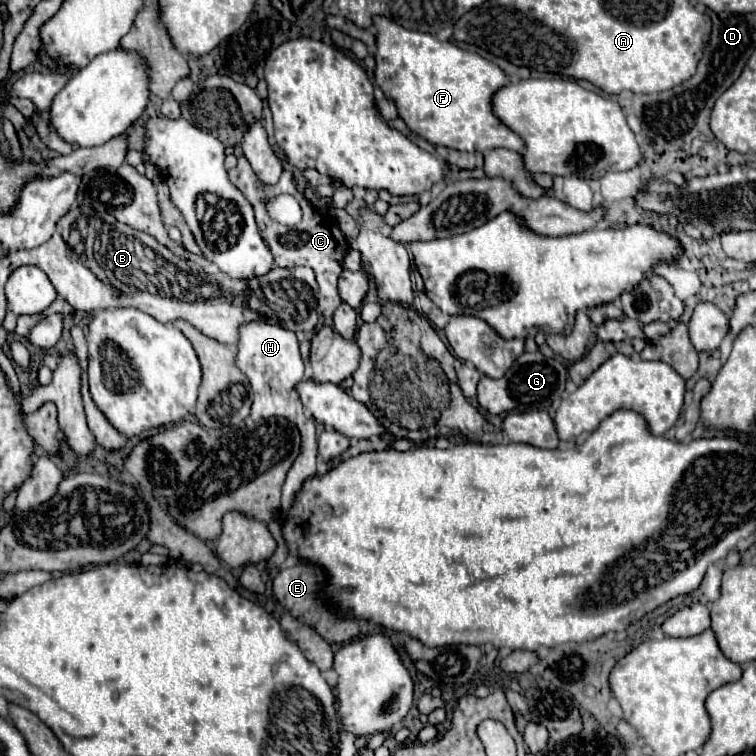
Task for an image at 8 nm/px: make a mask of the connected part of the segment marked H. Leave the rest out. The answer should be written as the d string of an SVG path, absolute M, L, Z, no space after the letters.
M266 321L244 323L238 329L236 367L248 377L248 381L252 385L254 401L252 401L250 417L254 421L268 419L268 417L286 417L298 427L298 431L302 435L300 465L292 465L292 469L288 471L286 483L282 487L282 511L288 511L302 481L306 481L308 477L312 477L316 473L316 453L318 453L316 425L314 425L314 421L304 417L302 401L300 401L300 395L296 389L304 377L304 361L298 351L298 339L292 331L286 331L280 325L270 325Z

